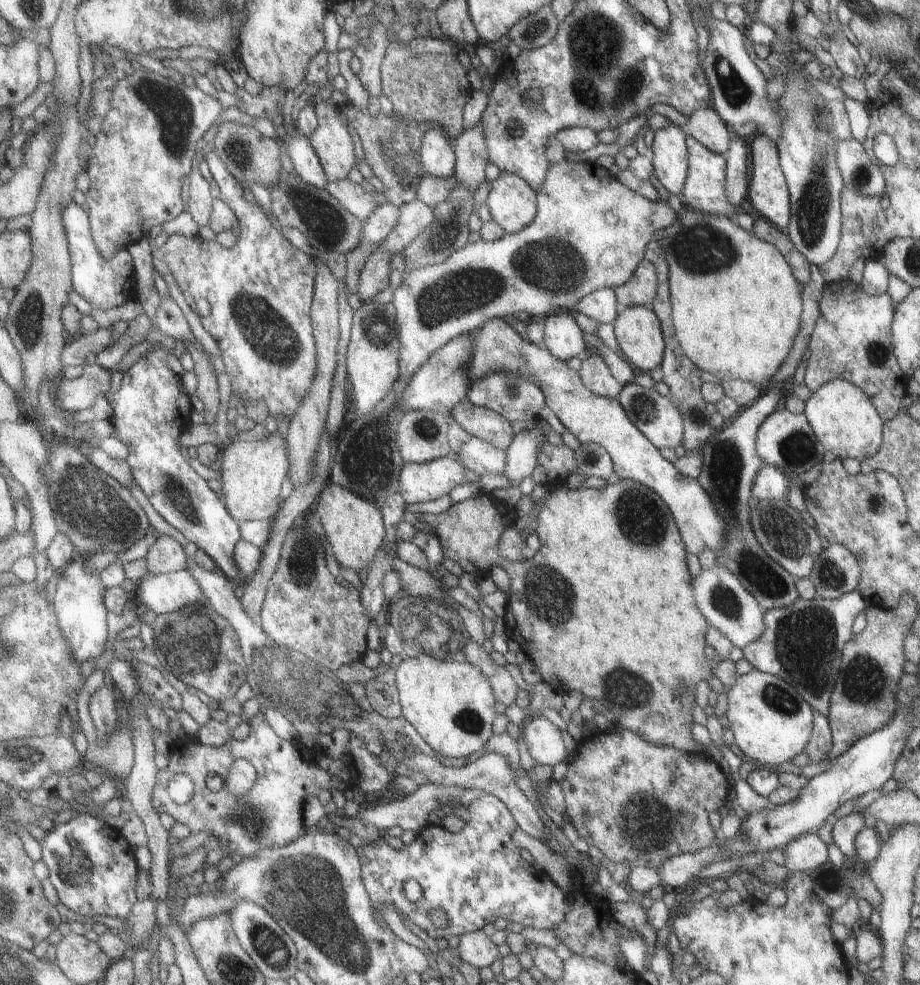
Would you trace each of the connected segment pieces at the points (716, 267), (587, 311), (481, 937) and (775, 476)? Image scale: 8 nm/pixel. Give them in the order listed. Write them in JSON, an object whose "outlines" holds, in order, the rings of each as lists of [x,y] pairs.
{"outlines":[[[[687,205],[678,212],[677,217],[670,226],[662,229],[662,236],[658,239],[658,242],[660,242],[660,248],[662,248],[664,258],[668,262],[672,322],[674,322],[675,333],[684,354],[688,356],[698,369],[716,376],[718,380],[740,379],[766,387],[775,378],[776,372],[783,366],[784,360],[788,358],[788,352],[792,350],[792,344],[794,344],[796,334],[800,330],[802,318],[803,298],[798,287],[800,282],[792,274],[786,258],[782,256],[782,253],[776,246],[760,240],[754,233],[742,229],[735,221],[735,218],[698,212],[698,210],[694,210],[694,208]]],[[[602,288],[592,291],[584,298],[581,298],[574,308],[574,310],[597,320],[599,323],[613,323],[620,309],[615,300],[613,288]]],[[[482,929],[478,932],[469,932],[461,936],[459,946],[461,959],[474,964],[476,968],[490,967],[500,956],[497,945],[487,936]]],[[[763,465],[754,480],[752,480],[752,488],[750,488],[750,496],[758,498],[758,500],[780,500],[786,498],[788,494],[788,478],[789,476],[776,466]]]]}

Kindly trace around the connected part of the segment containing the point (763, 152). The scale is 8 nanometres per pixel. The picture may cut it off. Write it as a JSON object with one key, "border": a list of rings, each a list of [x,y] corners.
{"border":[[[756,133],[751,144],[752,174],[748,184],[747,200],[750,200],[755,216],[764,216],[770,224],[785,232],[790,222],[790,192],[779,163],[779,152],[776,143],[768,136]]]}

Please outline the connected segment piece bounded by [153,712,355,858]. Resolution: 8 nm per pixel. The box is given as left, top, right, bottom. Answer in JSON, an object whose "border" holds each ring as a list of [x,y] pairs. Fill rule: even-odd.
{"border":[[[259,712],[250,718],[251,733],[246,740],[230,738],[224,746],[210,746],[195,738],[181,738],[172,746],[171,763],[165,771],[159,771],[158,784],[154,789],[153,800],[156,810],[160,813],[170,814],[176,821],[186,824],[194,833],[212,832],[219,837],[220,845],[227,856],[232,853],[241,853],[244,858],[254,857],[264,849],[283,847],[294,843],[304,835],[307,826],[304,820],[304,808],[310,800],[310,796],[319,796],[322,790],[342,792],[353,785],[355,777],[352,770],[346,766],[343,760],[336,760],[334,756],[318,752],[315,748],[304,746],[298,740],[283,740],[274,728],[270,726],[270,720],[264,712]],[[240,759],[248,759],[256,766],[259,777],[253,790],[244,794],[242,798],[234,796],[226,788],[219,792],[210,790],[208,778],[210,774],[228,776],[234,762]]]}

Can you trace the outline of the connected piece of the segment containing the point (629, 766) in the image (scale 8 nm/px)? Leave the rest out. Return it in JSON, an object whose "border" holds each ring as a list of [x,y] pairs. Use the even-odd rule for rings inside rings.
{"border":[[[615,725],[614,731],[602,730],[583,738],[573,750],[567,774],[560,783],[566,814],[590,846],[596,846],[608,860],[620,864],[658,868],[672,857],[692,853],[716,842],[708,816],[720,810],[731,798],[726,768],[707,752],[682,752],[644,740],[636,732]]]}

